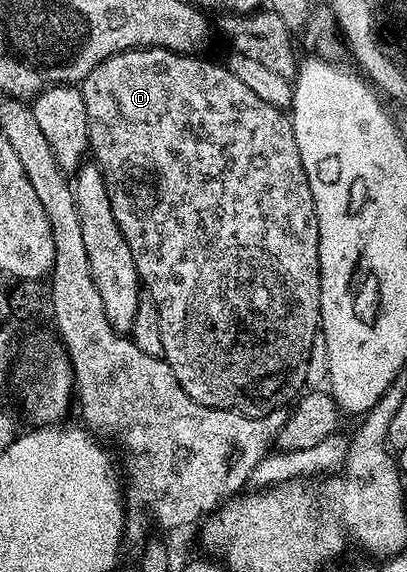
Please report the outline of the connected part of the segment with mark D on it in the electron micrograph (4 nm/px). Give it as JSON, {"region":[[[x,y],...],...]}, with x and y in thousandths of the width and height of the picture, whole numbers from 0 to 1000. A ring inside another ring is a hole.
{"region":[[[359,82],[359,84],[351,84],[351,86],[327,86],[327,87],[319,87],[319,89],[302,89],[302,91],[300,91],[300,93],[290,93],[290,94],[287,94],[287,96],[275,96],[275,98],[270,98],[270,101],[265,101],[265,103],[263,103],[263,105],[260,105],[260,107],[251,107],[251,108],[248,108],[248,110],[243,110],[243,114],[241,114],[241,115],[238,115],[238,117],[236,117],[236,119],[231,119],[231,122],[229,122],[229,124],[224,124],[224,128],[221,128],[221,129],[216,129],[216,133],[211,133],[211,135],[209,135],[209,136],[206,136],[206,140],[201,140],[201,143],[199,143],[199,145],[197,145],[197,147],[194,147],[194,154],[197,154],[197,161],[199,161],[199,163],[201,163],[201,177],[211,177],[211,205],[214,205],[214,206],[216,206],[216,255],[219,255],[219,259],[221,259],[221,271],[224,271],[224,276],[226,276],[226,278],[229,278],[229,280],[231,280],[231,283],[233,283],[233,287],[236,287],[236,290],[238,290],[238,292],[243,292],[243,294],[246,294],[246,301],[248,301],[248,302],[251,302],[251,309],[253,309],[253,311],[256,311],[256,315],[258,315],[258,316],[260,316],[260,337],[263,337],[263,339],[265,339],[265,343],[268,343],[268,344],[270,344],[270,365],[273,365],[273,367],[278,367],[278,371],[280,371],[280,386],[290,386],[290,400],[300,400],[300,414],[310,414],[310,428],[319,428],[319,442],[329,442],[329,463],[332,463],[332,465],[334,465],[334,474],[337,474],[337,477],[339,477],[339,479],[344,479],[344,493],[346,493],[346,497],[349,497],[349,502],[351,502],[351,507],[354,507],[354,509],[356,509],[356,510],[359,510],[359,516],[361,516],[361,521],[366,521],[366,523],[371,523],[371,526],[373,526],[373,530],[376,530],[376,533],[381,533],[381,535],[383,535],[383,537],[386,537],[386,547],[388,547],[388,561],[393,561],[393,563],[396,563],[396,593],[398,593],[398,610],[400,610],[400,612],[403,612],[403,619],[400,619],[400,622],[398,622],[398,624],[400,624],[400,626],[403,626],[403,628],[405,628],[405,631],[408,631],[408,633],[413,633],[413,636],[415,636],[415,638],[418,638],[418,645],[428,645],[428,659],[437,659],[437,666],[440,666],[440,668],[442,668],[442,671],[445,671],[445,673],[447,673],[447,680],[457,680],[457,687],[459,687],[459,689],[462,689],[462,691],[464,691],[464,694],[467,694],[467,696],[469,696],[469,698],[474,698],[474,699],[477,699],[477,701],[486,701],[486,703],[489,703],[489,705],[494,705],[494,706],[496,706],[496,708],[506,708],[506,710],[509,710],[509,712],[543,712],[543,713],[545,713],[545,715],[555,715],[555,717],[558,717],[558,719],[565,719],[565,717],[572,717],[572,719],[592,719],[592,722],[595,722],[595,724],[600,724],[600,726],[651,726],[651,724],[654,724],[654,722],[663,722],[663,720],[666,720],[666,719],[673,719],[673,717],[681,717],[681,715],[688,715],[688,713],[695,713],[695,712],[698,712],[698,710],[700,710],[700,706],[698,706],[698,703],[703,703],[703,701],[705,701],[705,698],[710,698],[710,701],[717,701],[717,699],[725,699],[725,698],[727,698],[727,696],[730,696],[730,692],[735,692],[735,691],[737,691],[737,689],[740,689],[740,685],[744,685],[744,684],[747,684],[747,682],[749,682],[749,677],[752,677],[752,675],[749,675],[749,670],[752,670],[752,666],[754,666],[754,663],[752,663],[752,645],[754,645],[754,638],[757,638],[757,633],[759,633],[759,631],[762,631],[762,617],[764,617],[764,603],[769,603],[769,600],[771,600],[771,593],[774,593],[774,589],[776,589],[776,586],[779,586],[779,584],[781,584],[781,580],[784,580],[784,575],[786,575],[786,444],[784,444],[784,442],[781,442],[781,379],[779,379],[779,378],[776,378],[776,367],[774,367],[774,365],[771,365],[771,337],[762,337],[762,316],[759,316],[759,315],[757,315],[757,311],[754,311],[754,309],[752,309],[752,295],[742,295],[742,274],[740,274],[740,273],[737,273],[737,269],[735,269],[735,267],[732,267],[732,247],[722,247],[722,226],[720,226],[720,224],[717,224],[717,210],[715,210],[715,206],[710,206],[710,203],[708,203],[708,201],[705,201],[705,199],[700,199],[700,196],[698,196],[698,194],[695,194],[695,192],[688,192],[688,191],[683,191],[683,189],[676,189],[676,187],[673,187],[673,184],[663,184],[663,182],[661,182],[661,180],[656,180],[656,178],[654,178],[654,177],[644,177],[644,170],[631,170],[631,168],[629,168],[629,164],[627,164],[627,163],[622,163],[622,159],[619,159],[619,157],[617,157],[617,156],[612,156],[612,154],[609,154],[609,150],[607,150],[607,149],[595,149],[595,142],[585,142],[585,135],[575,135],[575,128],[565,128],[565,126],[563,126],[563,124],[560,124],[560,121],[558,121],[558,115],[550,115],[550,114],[543,114],[543,112],[541,112],[541,117],[538,117],[538,114],[536,114],[536,112],[531,112],[531,110],[518,110],[518,107],[516,107],[516,105],[511,105],[511,103],[482,103],[482,101],[491,101],[491,100],[484,100],[484,98],[482,98],[482,96],[479,96],[479,94],[472,94],[472,93],[445,93],[445,91],[437,91],[437,89],[410,89],[410,87],[408,87],[408,86],[405,86],[405,84],[403,84],[403,82]]]}

